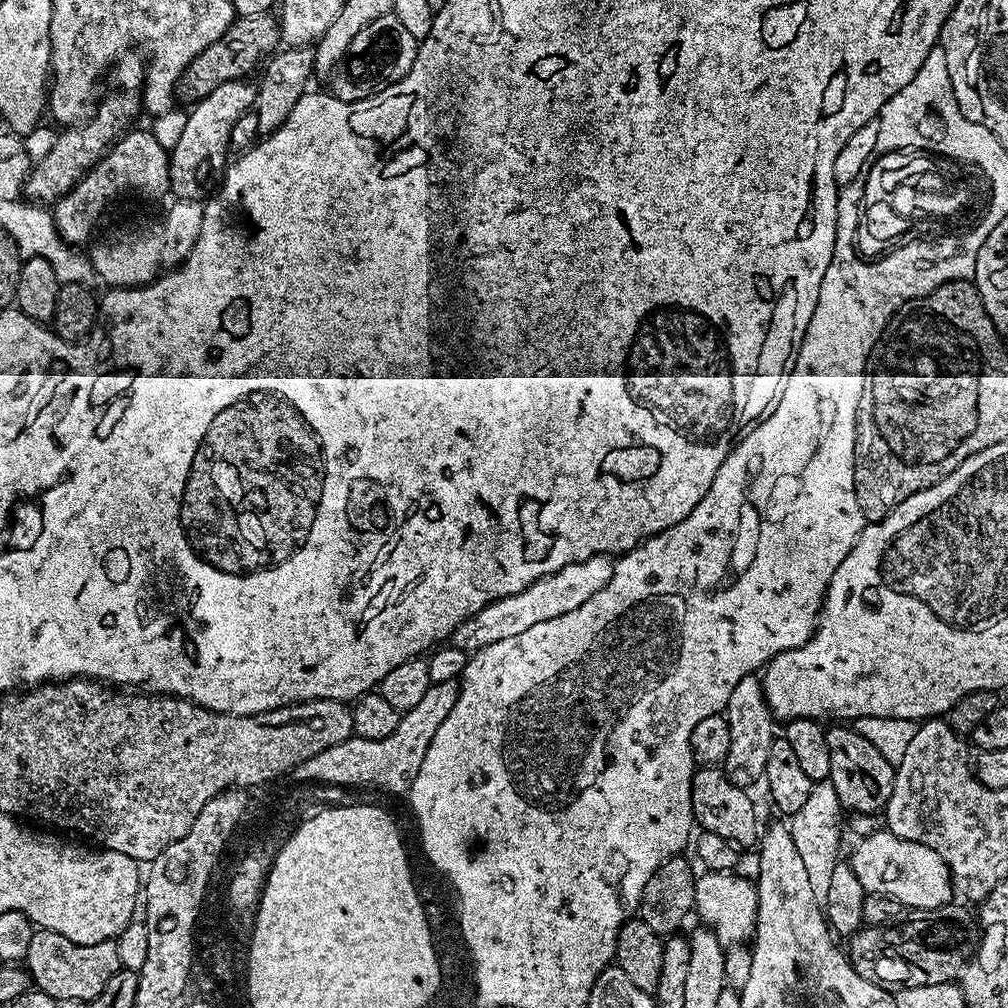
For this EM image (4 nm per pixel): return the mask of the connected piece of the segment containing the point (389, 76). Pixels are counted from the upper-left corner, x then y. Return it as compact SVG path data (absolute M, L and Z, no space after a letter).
M389 14L374 18L374 22L370 22L370 26L366 26L366 30L362 30L362 34L350 42L343 62L334 69L330 77L331 95L351 104L359 100L371 100L379 92L398 83L410 70L410 66L414 66L417 47L418 41L414 34L408 33L396 16Z

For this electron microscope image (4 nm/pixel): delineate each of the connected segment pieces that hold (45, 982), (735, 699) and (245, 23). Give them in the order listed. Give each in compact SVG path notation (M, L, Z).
M45 928L33 931L30 938L26 971L39 991L50 994L58 1002L66 998L93 1000L102 994L106 982L110 982L121 968L120 954L110 940L97 944L75 944L70 942L70 938L62 938L62 934Z
M755 675L744 676L738 686L734 686L728 699L726 715L730 726L730 754L726 754L722 767L732 784L748 790L751 789L751 784L759 785L763 781L766 758L770 758L770 746L774 739L774 717L768 708L764 685Z
M275 15L241 16L232 21L222 40L211 44L202 54L198 54L198 58L194 58L194 62L190 62L176 86L176 96L184 99L185 105L191 106L197 100L206 98L212 90L218 90L222 82L247 77L247 72L255 73L281 44L280 22Z

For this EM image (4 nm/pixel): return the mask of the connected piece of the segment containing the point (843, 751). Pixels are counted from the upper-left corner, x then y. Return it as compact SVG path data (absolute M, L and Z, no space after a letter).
M832 726L826 731L826 746L830 746L830 774L827 783L834 786L834 794L838 794L838 802L845 813L857 816L870 816L880 814L887 809L890 802L890 794L894 790L894 778L896 769L893 761L884 757L881 745L877 742L866 742L862 734L856 732L852 726Z

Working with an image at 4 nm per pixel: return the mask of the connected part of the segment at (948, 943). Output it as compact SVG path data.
M956 902L931 909L930 916L932 952L928 952L928 940L916 924L910 925L909 928L864 926L850 940L853 970L867 980L874 980L885 986L896 984L895 986L900 988L953 983L963 973L965 964L972 959L978 947L977 921L973 913L971 916L966 909L959 908Z

